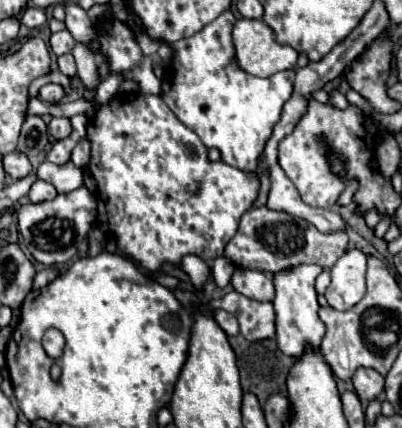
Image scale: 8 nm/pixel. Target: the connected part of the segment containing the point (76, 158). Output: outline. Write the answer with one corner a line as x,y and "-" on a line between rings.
83,137
79,141
79,145
75,145
75,149
71,153
71,161
77,167
87,167
87,163
89,163
89,141
87,141
87,137

